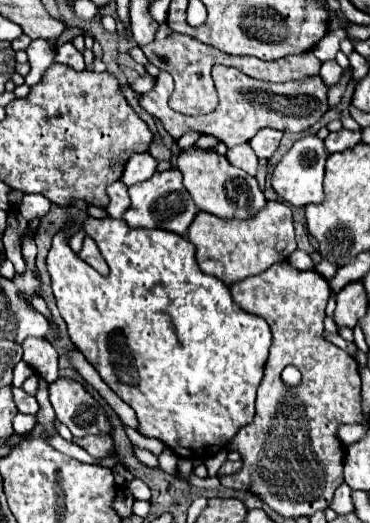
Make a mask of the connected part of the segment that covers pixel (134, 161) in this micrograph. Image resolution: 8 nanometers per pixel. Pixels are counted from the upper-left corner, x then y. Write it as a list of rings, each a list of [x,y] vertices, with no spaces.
[[[148,152],[134,154],[126,162],[126,172],[122,174],[122,182],[128,186],[144,182],[156,172],[156,166],[158,166],[158,160],[152,154],[148,154]]]

